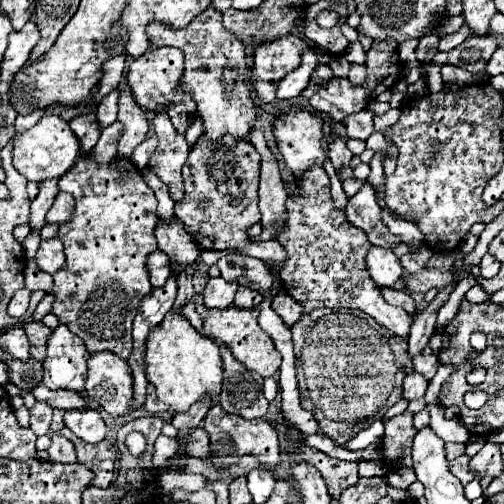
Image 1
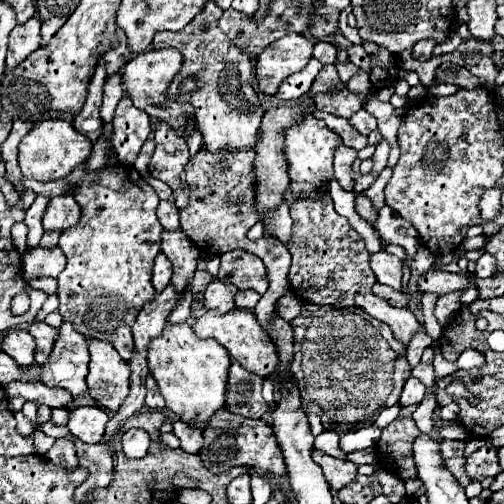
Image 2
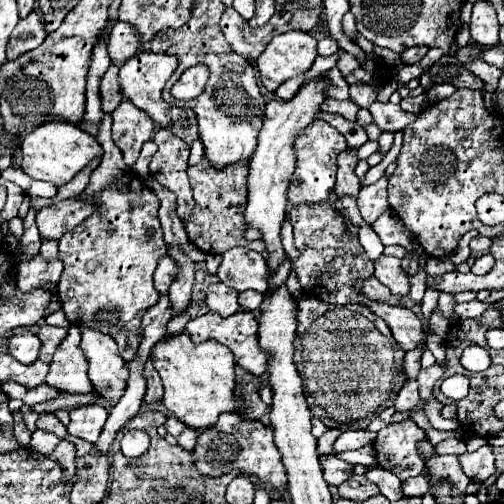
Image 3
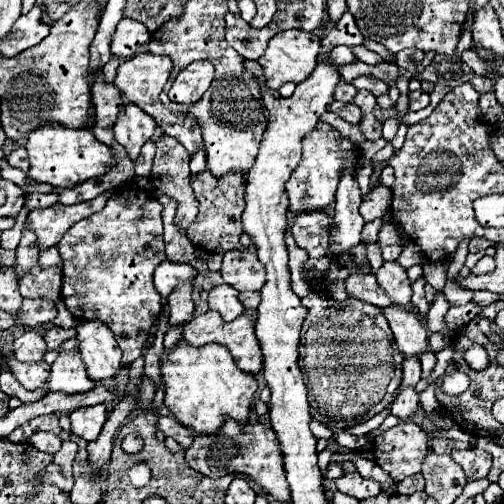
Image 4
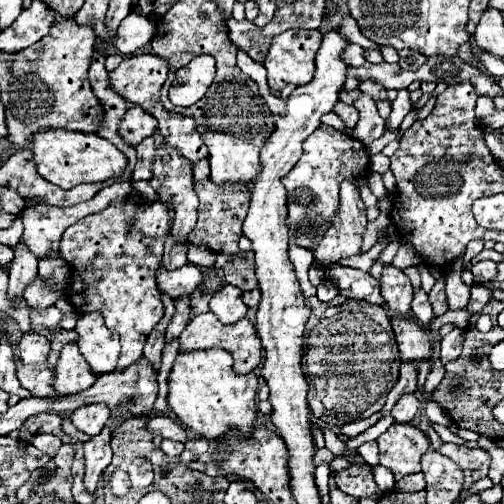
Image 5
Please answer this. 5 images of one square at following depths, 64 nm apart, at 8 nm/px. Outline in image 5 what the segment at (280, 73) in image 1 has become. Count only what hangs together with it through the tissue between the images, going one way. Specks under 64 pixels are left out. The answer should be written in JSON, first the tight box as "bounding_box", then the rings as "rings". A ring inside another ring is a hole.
{"bounding_box":[264,30,322,92],"rings":[[[286,30],[272,40],[264,60],[268,86],[280,92],[286,84],[302,86],[314,76],[314,56],[322,42],[320,30]]]}

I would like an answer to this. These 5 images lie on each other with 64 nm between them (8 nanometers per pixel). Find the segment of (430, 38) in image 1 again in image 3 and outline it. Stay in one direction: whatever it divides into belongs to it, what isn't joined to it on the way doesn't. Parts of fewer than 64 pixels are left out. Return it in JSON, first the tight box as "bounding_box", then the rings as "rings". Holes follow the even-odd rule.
{"bounding_box":[400,46,428,64],"rings":[[[414,46],[414,48],[408,48],[408,50],[404,50],[402,54],[400,54],[400,60],[402,60],[402,64],[416,64],[418,60],[422,60],[422,56],[428,52],[428,48],[418,48],[418,46]]]}

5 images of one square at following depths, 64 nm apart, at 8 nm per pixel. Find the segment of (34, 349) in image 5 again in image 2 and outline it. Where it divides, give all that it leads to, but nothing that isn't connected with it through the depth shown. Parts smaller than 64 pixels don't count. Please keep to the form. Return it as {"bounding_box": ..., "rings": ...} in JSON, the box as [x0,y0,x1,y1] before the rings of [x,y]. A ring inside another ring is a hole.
{"bounding_box":[2,330,36,366],"rings":[[[12,330],[2,342],[2,352],[12,356],[20,366],[34,364],[34,348],[36,340],[32,340],[32,334],[26,330]]]}

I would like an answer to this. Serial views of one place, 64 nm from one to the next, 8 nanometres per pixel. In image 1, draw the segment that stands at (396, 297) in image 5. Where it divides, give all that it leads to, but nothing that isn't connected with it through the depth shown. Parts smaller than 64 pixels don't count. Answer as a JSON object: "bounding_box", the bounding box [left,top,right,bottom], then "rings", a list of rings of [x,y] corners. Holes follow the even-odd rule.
{"bounding_box":[366,246,402,286],"rings":[[[372,246],[366,256],[366,266],[376,286],[394,286],[394,282],[402,276],[402,264],[388,248]]]}

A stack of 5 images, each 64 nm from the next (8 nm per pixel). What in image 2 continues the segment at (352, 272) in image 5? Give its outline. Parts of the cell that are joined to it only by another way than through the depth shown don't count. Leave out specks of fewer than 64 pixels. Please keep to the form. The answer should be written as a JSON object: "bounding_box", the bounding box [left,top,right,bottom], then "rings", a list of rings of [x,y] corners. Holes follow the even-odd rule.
{"bounding_box":[372,284,408,306],"rings":[[[374,284],[372,286],[372,290],[374,290],[374,294],[376,296],[380,296],[380,298],[384,298],[388,304],[392,304],[392,306],[408,306],[408,296],[404,294],[404,292],[396,292],[396,290],[392,290],[390,286],[384,286],[384,284]]]}

